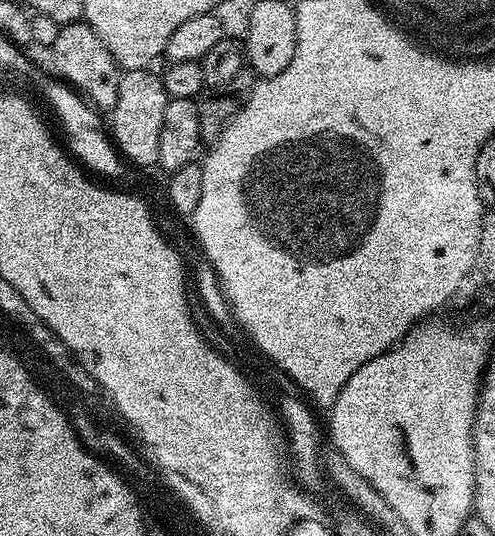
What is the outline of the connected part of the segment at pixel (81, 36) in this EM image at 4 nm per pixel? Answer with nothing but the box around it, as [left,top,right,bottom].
[48,21,120,113]

